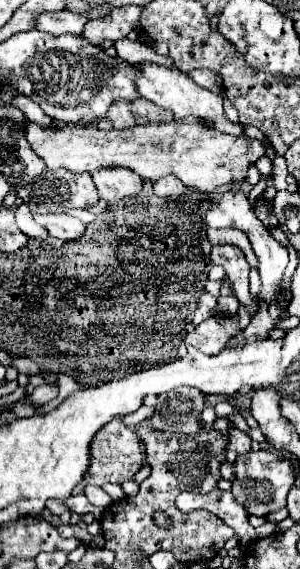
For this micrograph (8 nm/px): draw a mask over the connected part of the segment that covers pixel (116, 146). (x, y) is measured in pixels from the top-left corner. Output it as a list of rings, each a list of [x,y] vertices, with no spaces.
[[[172,120],[172,124],[138,124],[130,130],[102,132],[96,126],[64,126],[42,130],[38,124],[26,124],[26,138],[32,150],[46,162],[48,168],[66,168],[74,174],[94,172],[100,168],[130,168],[142,180],[156,182],[162,176],[174,174],[184,186],[200,192],[242,182],[248,164],[264,156],[264,144],[252,138],[234,138],[222,132],[210,132],[200,120]]]

